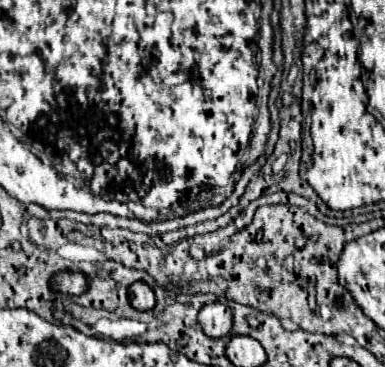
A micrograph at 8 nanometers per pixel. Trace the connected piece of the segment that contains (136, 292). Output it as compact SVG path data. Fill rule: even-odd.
M138 281L138 283L130 285L130 303L134 309L148 311L156 305L156 295L150 289L150 285L146 285L144 281Z

